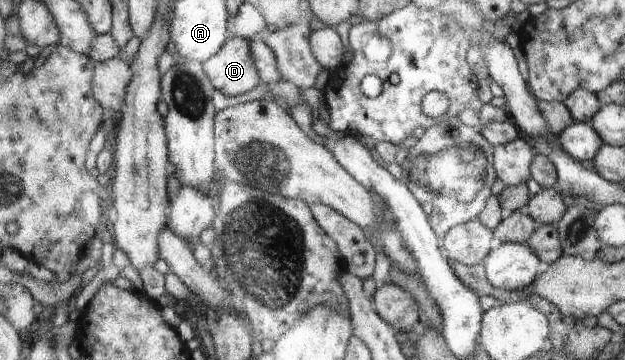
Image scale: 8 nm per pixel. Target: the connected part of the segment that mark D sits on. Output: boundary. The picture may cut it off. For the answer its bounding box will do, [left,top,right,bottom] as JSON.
[204,36,260,95]

